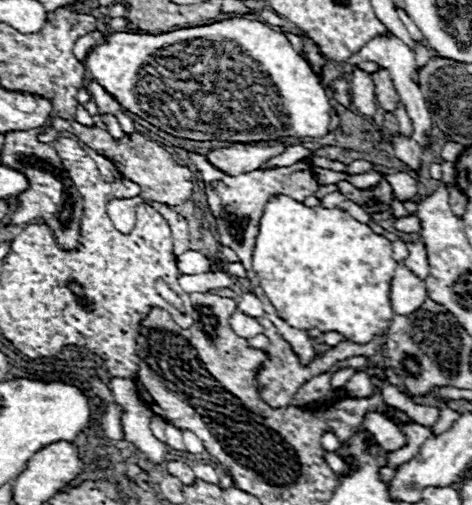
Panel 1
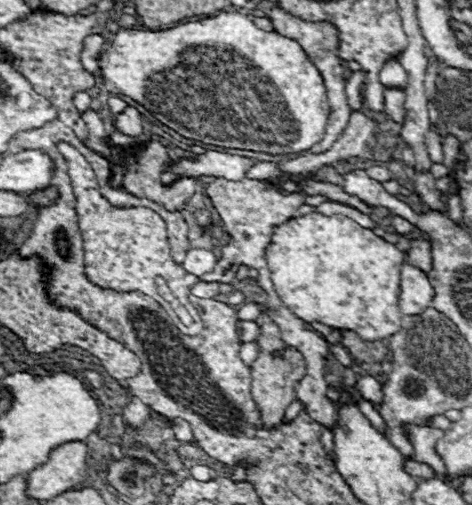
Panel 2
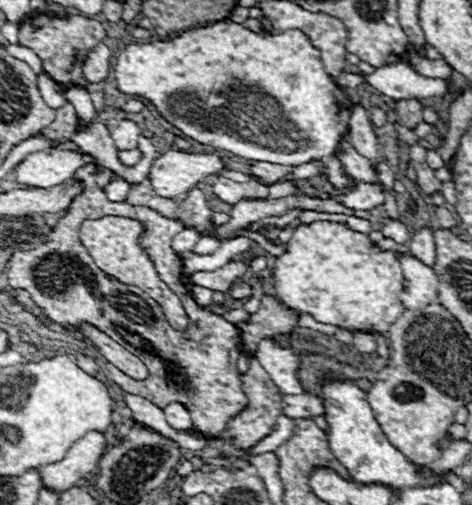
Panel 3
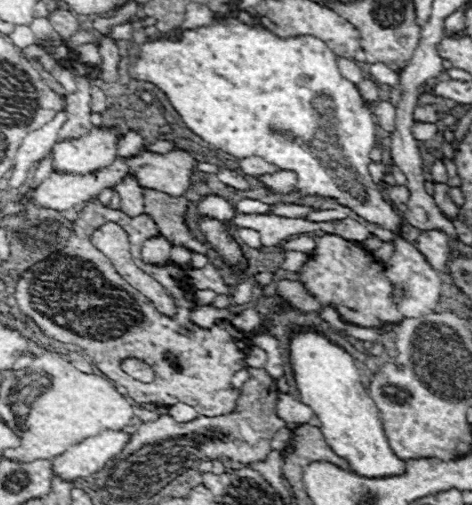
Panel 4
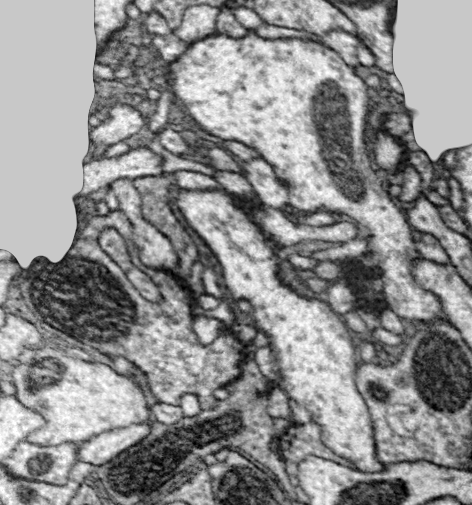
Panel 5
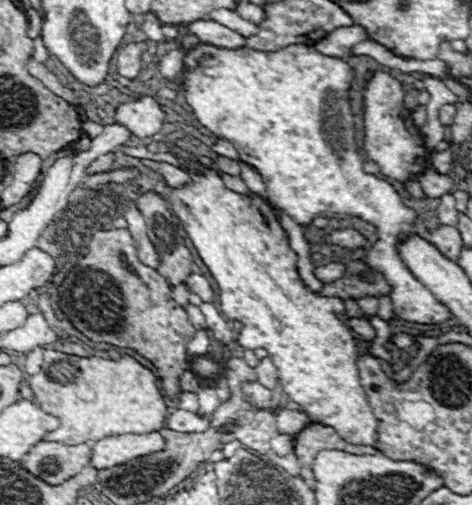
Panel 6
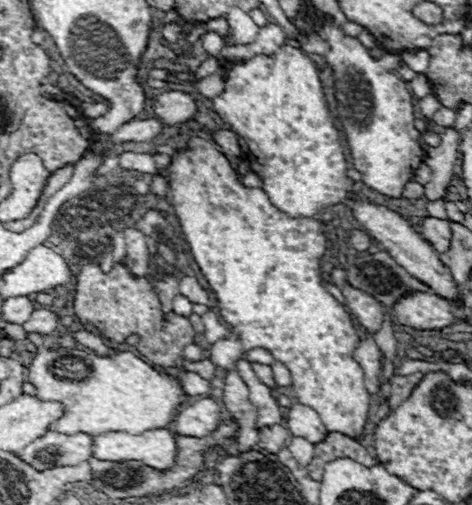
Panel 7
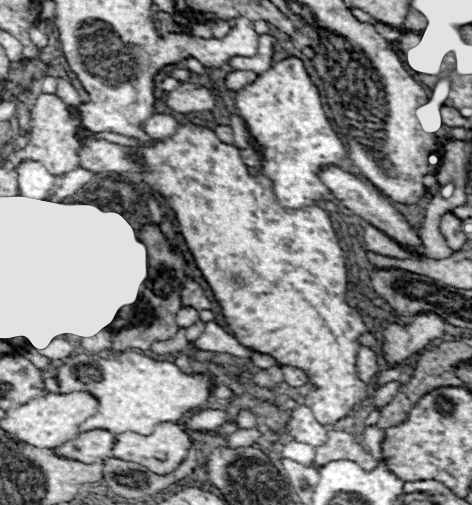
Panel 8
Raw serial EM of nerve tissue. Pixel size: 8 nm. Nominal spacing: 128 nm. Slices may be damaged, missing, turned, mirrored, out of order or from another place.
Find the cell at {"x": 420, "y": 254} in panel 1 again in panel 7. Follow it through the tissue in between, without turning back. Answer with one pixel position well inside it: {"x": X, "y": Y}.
{"x": 436, "y": 232}

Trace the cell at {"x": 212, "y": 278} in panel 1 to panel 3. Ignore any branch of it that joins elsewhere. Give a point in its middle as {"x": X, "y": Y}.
{"x": 203, "y": 296}

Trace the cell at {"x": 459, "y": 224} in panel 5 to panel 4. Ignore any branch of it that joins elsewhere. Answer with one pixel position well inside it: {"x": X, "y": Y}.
{"x": 441, "y": 191}

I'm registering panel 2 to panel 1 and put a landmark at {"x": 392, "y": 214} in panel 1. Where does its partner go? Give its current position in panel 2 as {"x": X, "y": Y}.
{"x": 393, "y": 216}

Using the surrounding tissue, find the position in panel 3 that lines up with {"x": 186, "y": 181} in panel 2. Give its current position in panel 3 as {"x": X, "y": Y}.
{"x": 184, "y": 180}

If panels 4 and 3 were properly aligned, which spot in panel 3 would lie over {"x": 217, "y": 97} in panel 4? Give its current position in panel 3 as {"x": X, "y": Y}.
{"x": 217, "y": 102}

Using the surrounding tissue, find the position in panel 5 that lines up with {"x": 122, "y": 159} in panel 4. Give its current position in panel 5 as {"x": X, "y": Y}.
{"x": 118, "y": 152}

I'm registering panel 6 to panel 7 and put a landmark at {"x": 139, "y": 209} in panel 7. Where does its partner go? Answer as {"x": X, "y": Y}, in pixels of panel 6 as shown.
{"x": 138, "y": 206}

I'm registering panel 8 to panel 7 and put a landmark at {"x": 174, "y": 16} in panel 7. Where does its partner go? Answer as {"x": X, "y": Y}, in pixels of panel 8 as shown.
{"x": 170, "y": 15}

